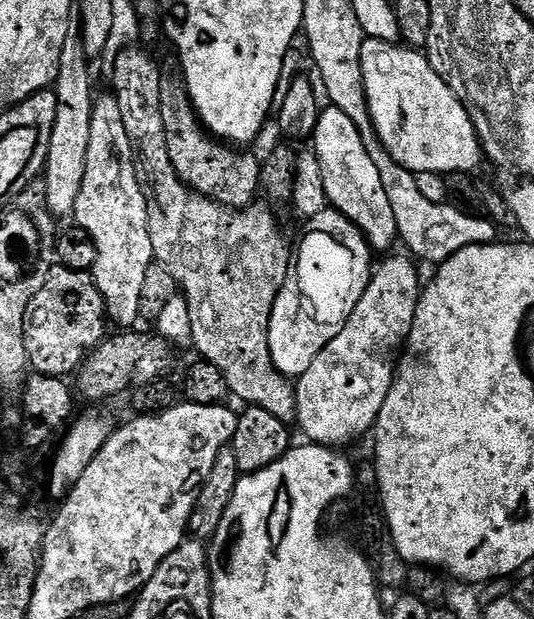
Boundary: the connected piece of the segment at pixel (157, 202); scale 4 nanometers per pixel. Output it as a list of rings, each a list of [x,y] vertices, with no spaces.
[[[127,48],[121,53],[113,57],[114,62],[114,86],[112,92],[116,96],[116,100],[120,104],[120,116],[124,116],[124,128],[128,128],[128,140],[134,149],[134,163],[136,164],[136,172],[138,179],[142,185],[142,191],[146,197],[146,211],[148,212],[148,232],[152,236],[152,252],[154,253],[154,261],[168,270],[177,282],[177,289],[185,295],[188,310],[191,312],[192,320],[192,338],[193,349],[198,349],[203,359],[215,365],[216,368],[224,374],[224,380],[227,381],[229,393],[235,398],[238,397],[242,404],[246,406],[255,406],[256,408],[264,408],[264,412],[272,412],[272,416],[276,416],[276,420],[290,424],[298,417],[296,412],[296,396],[294,395],[296,386],[289,378],[285,378],[276,367],[272,364],[272,352],[268,348],[268,336],[270,335],[270,317],[272,316],[272,308],[279,305],[278,297],[284,288],[286,279],[292,273],[292,246],[286,243],[286,238],[282,235],[282,230],[278,227],[278,222],[274,219],[275,211],[267,208],[262,204],[247,206],[245,210],[235,212],[231,207],[222,206],[212,199],[206,198],[202,194],[197,194],[190,187],[185,186],[180,180],[180,176],[176,172],[176,168],[172,168],[172,164],[168,158],[168,140],[164,136],[164,116],[162,115],[164,103],[162,103],[162,70],[154,63],[154,58],[146,50],[138,50],[139,48]]]

